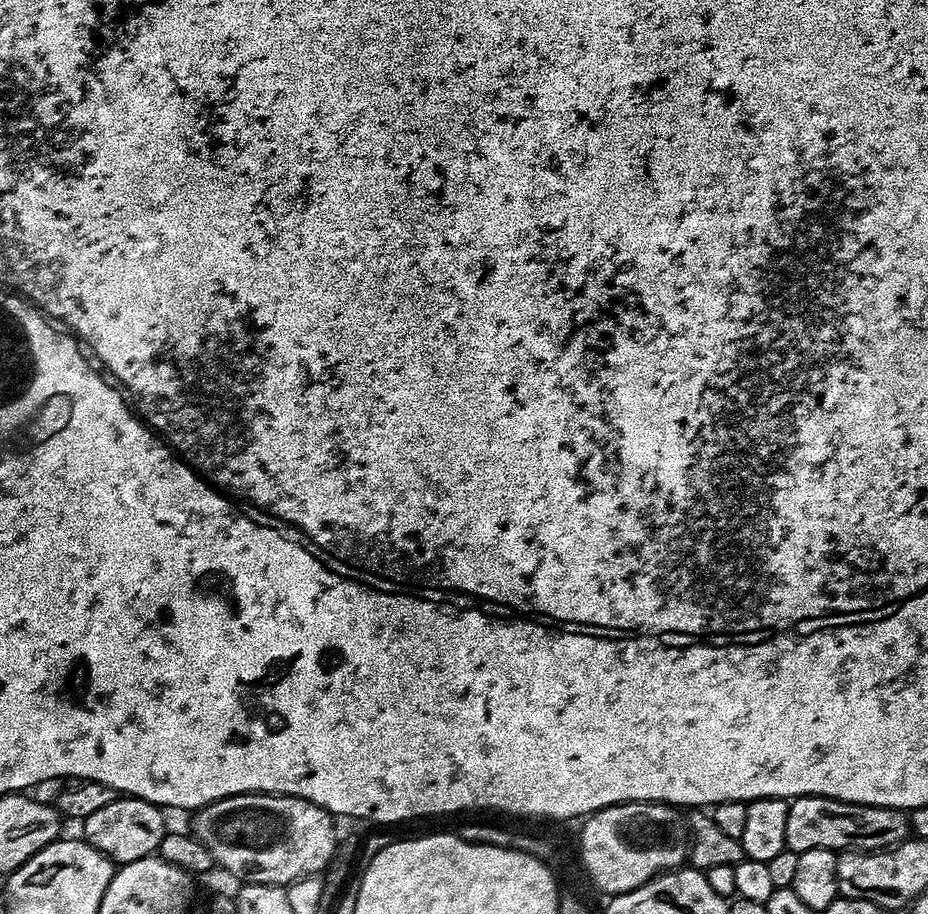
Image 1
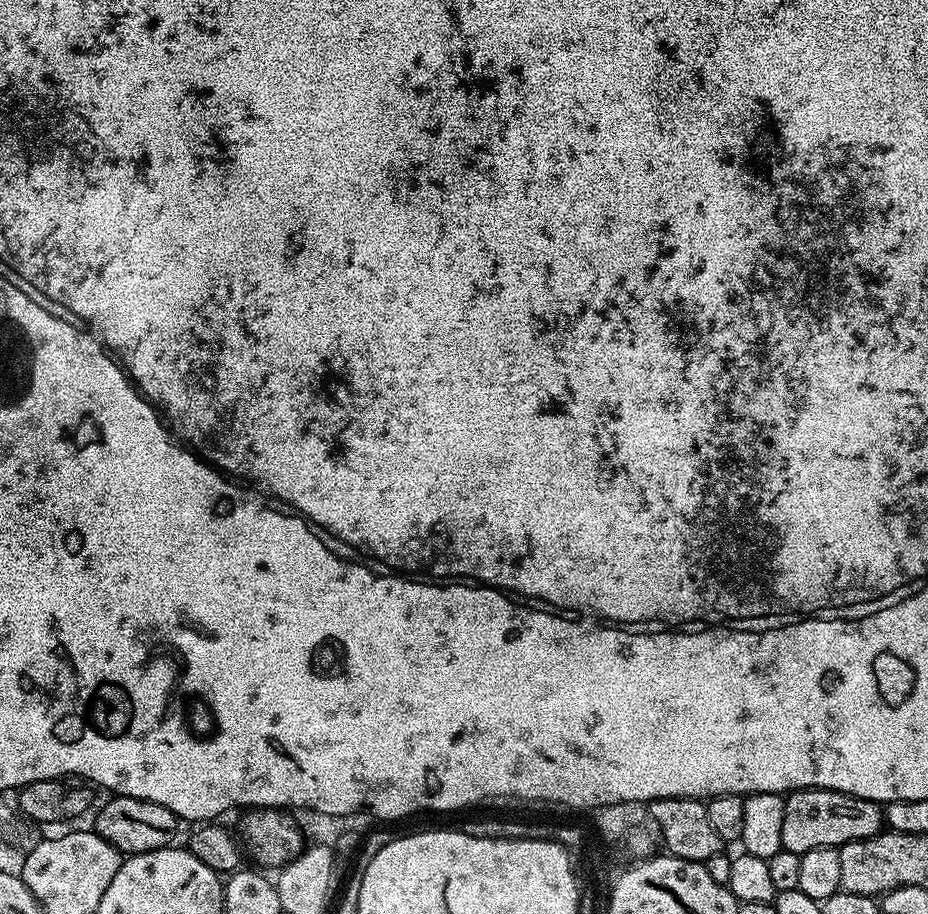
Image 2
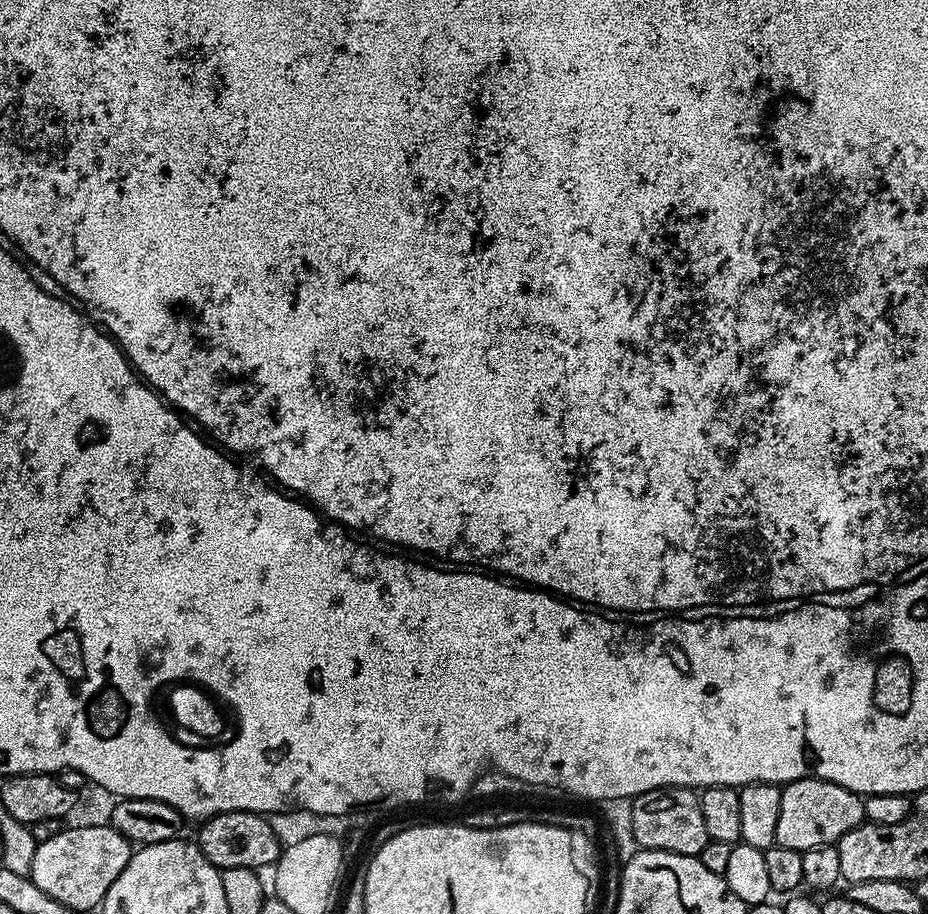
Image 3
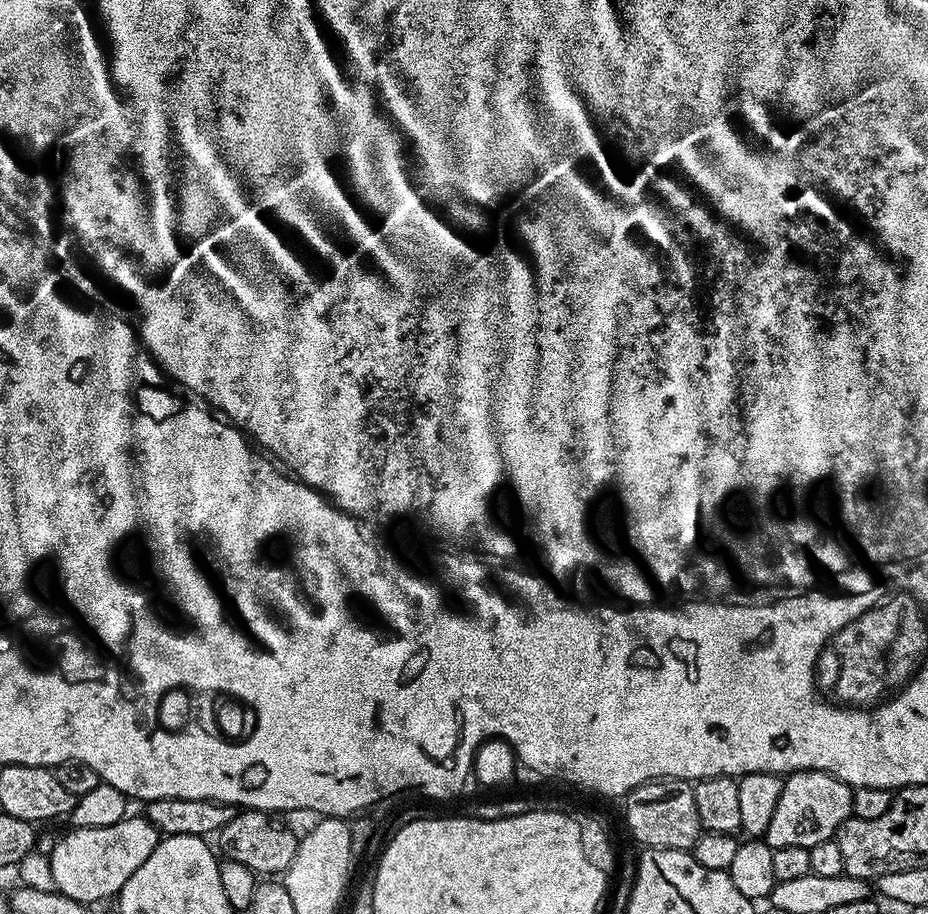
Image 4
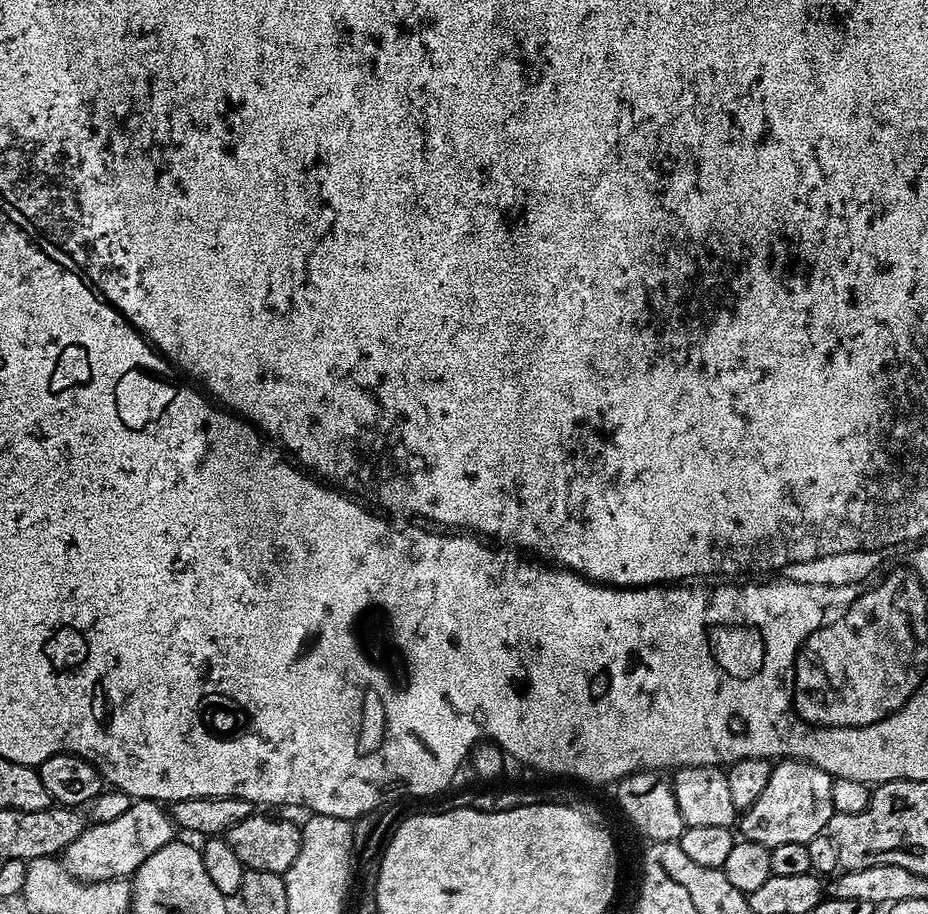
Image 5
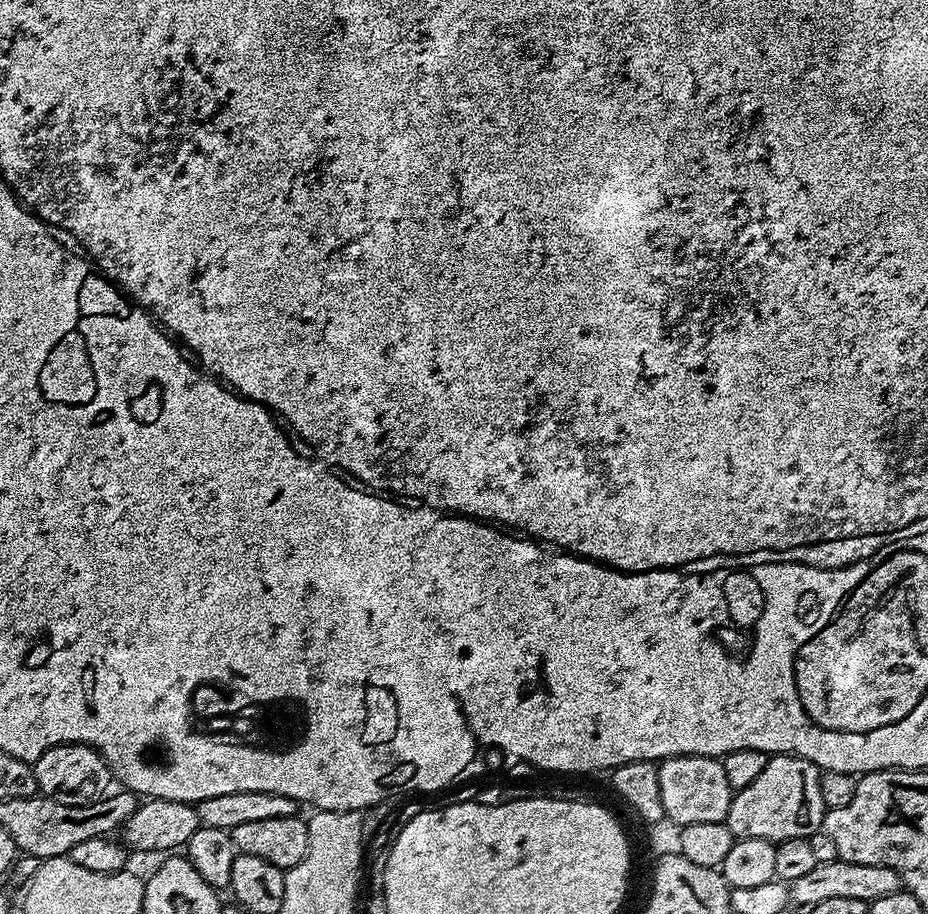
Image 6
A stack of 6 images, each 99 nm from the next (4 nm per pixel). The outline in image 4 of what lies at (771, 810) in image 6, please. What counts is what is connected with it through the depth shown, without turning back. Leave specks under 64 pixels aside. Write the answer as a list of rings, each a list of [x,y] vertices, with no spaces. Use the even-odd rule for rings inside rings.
[[[793,772],[784,780],[782,792],[778,794],[778,804],[774,806],[773,817],[770,818],[768,829],[762,837],[765,844],[771,848],[782,846],[802,846],[813,848],[818,842],[826,842],[833,839],[840,828],[852,816],[852,794],[853,789],[843,784],[838,778],[834,778],[825,772]]]

